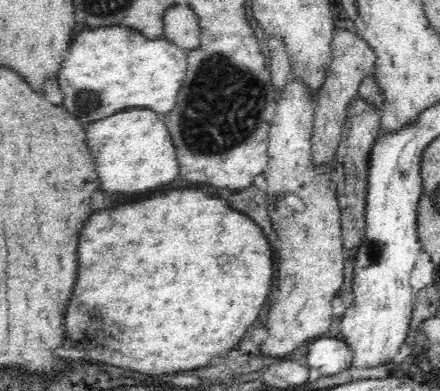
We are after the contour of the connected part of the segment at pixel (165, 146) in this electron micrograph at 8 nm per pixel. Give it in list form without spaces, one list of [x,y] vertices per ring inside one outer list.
[[[131,108],[84,126],[95,171],[101,181],[100,191],[107,195],[139,195],[167,185],[177,177],[175,149],[161,119],[162,116],[149,109]]]

